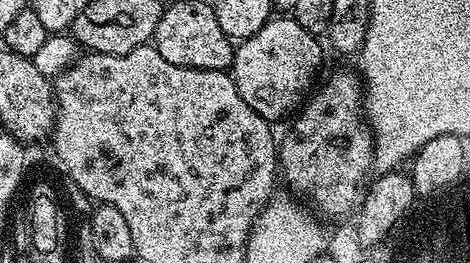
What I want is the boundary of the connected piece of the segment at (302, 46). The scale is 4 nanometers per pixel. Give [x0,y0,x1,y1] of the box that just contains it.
[230,16,322,122]

